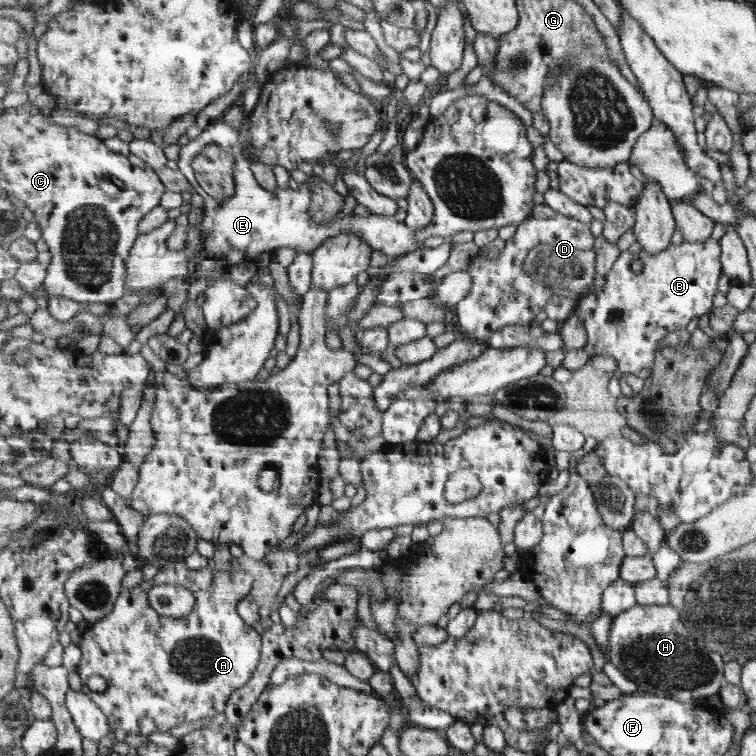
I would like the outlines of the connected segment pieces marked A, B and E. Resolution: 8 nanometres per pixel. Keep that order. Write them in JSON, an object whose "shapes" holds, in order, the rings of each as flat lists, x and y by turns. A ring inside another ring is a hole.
{"shapes":[[[176,563,174,567,163,566,163,571,157,574,155,578,155,584,175,585,189,588,193,594,195,594,195,606,193,610,185,617,173,618,159,614,152,603,150,602,150,592,154,587,153,579,143,581,136,587,125,589,119,595,113,610,101,618,101,620,92,623,87,629,82,631,82,641,80,647,82,648,83,658,78,667,78,673,82,682,82,691,89,695,99,706,101,710,107,715,110,724,110,730,115,728,123,728,125,732,129,734,139,734,142,738,156,733,157,731,166,732,169,728,176,728,180,722,193,722,193,720,203,720,203,718,217,716,221,712,225,712,227,704,231,695,239,688,245,686,245,683,249,682,256,673,258,666,260,665,261,653,263,650,264,639,262,635,258,635,253,626,247,624,244,618,241,618,238,610,238,604,241,599,249,596,251,588,253,588,253,574,245,572,242,567,238,570,217,570,212,566,212,563,207,565,204,569,193,570,186,566,186,563]],[[707,239,699,242,687,242,669,245,663,252,653,255,647,251,639,252,639,243,633,244,629,250,619,254,612,271,605,277,606,282,599,292,585,293,578,299,575,313,583,320,583,327,587,332,587,342,584,346,589,356,609,355,617,359,617,366,621,372,628,372,639,379,646,380,652,375,659,342,675,330,685,328,691,320,701,318,703,314,710,314,713,310,713,300,719,290,721,274,725,273,721,264,721,243,718,240],[640,260,643,270,639,273,631,270,631,262]],[[223,116,213,123,210,129,202,133,179,151,177,165,189,179,196,193,204,198,203,217,197,224,189,225,187,242,181,251,171,251,167,246,169,236,175,232,175,219,169,219,149,233,140,234,127,258,127,285,130,293,139,289,157,286,177,279,189,282,196,278,207,280,209,286,203,290,203,304,207,326,211,330,231,326,251,315,257,308,257,299,244,286,235,285,229,277,232,264,245,261,255,261,263,251,273,254,280,248,296,248,299,252,312,253,323,245,327,239,341,235,343,231,353,231,359,237,369,242,374,250,379,250,390,260,401,258,423,248,423,241,415,239,415,231,404,221,399,221,395,215,385,216,370,213,369,216,359,216,352,211,342,218,333,218,325,224,316,224,309,214,311,198,301,190,278,189,275,194,263,190,251,170,249,158,245,157,245,148,240,140,239,132,224,122],[219,145,224,151,235,155,235,194,225,201,212,198,200,186,190,166,192,158,201,154,207,146]]]}

